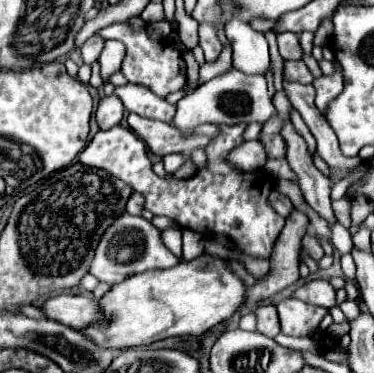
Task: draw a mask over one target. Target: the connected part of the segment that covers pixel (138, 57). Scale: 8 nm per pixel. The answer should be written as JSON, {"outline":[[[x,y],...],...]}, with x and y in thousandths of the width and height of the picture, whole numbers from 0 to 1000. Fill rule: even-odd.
{"outline":[[[302,62],[281,78],[270,78],[259,94],[275,99],[281,110],[307,105],[334,121],[334,158],[324,169],[324,196],[340,206],[345,223],[382,228],[382,233],[404,239],[420,260],[436,260],[436,265],[452,249],[463,249],[495,228],[495,164],[489,164],[484,142],[457,131],[447,115],[404,105],[388,83],[356,88],[340,62]]]}

